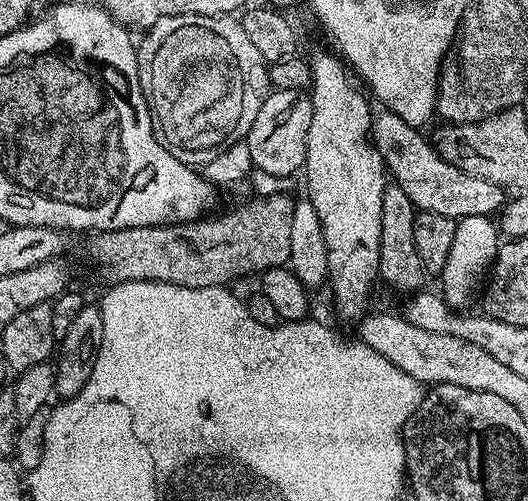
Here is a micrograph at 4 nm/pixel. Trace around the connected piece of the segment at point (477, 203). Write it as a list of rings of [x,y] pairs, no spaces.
[[[379,107],[374,110],[371,118],[371,141],[377,147],[383,164],[394,184],[399,185],[405,195],[413,202],[416,210],[432,213],[433,215],[445,215],[460,219],[465,216],[491,217],[498,214],[505,204],[505,190],[497,183],[489,183],[489,179],[477,179],[477,175],[465,175],[453,163],[445,163],[445,159],[435,150],[430,140],[423,138],[420,130],[413,128],[405,119],[398,117],[395,112],[386,107]]]

